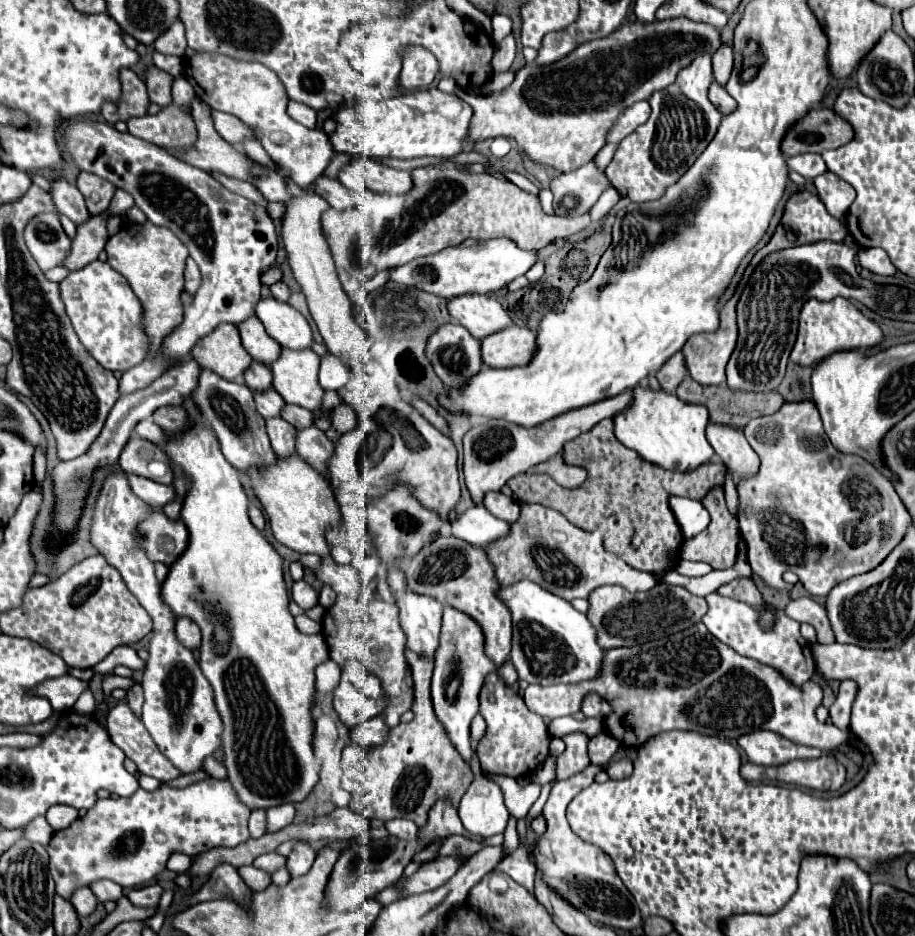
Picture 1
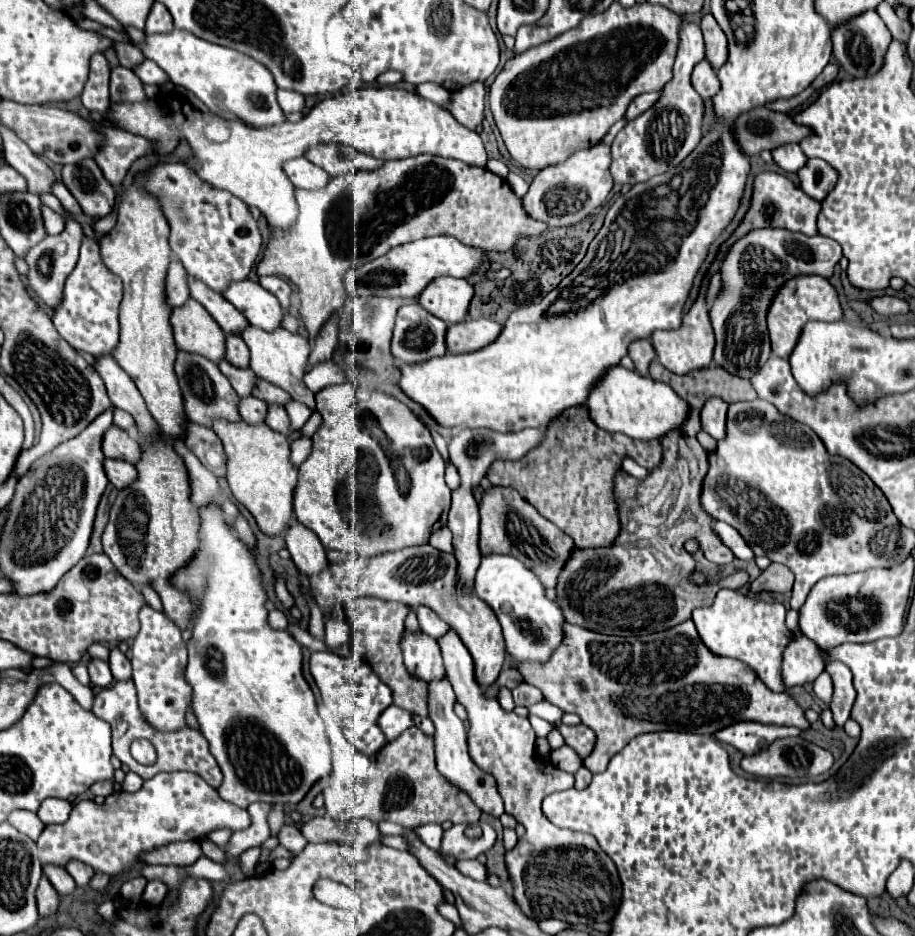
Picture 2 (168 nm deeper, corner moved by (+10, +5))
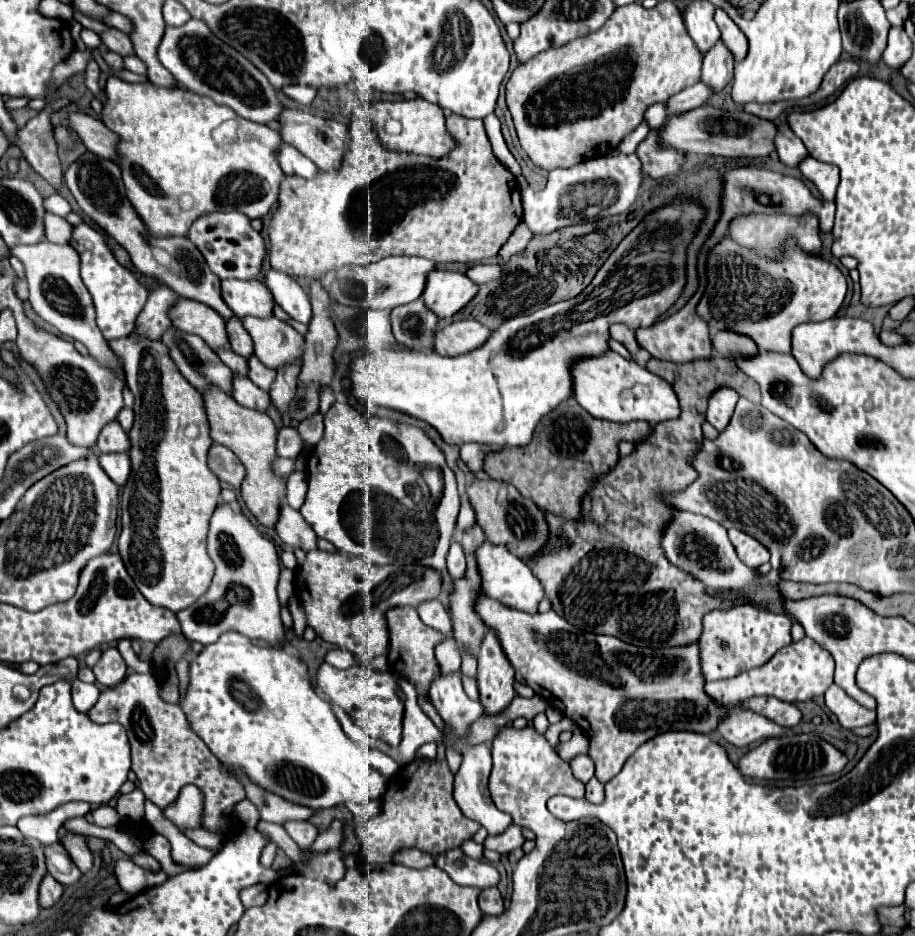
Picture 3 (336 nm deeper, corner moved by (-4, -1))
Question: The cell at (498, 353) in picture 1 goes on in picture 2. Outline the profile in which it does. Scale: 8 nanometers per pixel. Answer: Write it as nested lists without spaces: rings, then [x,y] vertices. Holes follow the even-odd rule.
[[[468,319],[462,323],[452,323],[446,329],[446,349],[448,353],[470,353],[482,349],[488,341],[498,337],[500,325],[490,319]]]

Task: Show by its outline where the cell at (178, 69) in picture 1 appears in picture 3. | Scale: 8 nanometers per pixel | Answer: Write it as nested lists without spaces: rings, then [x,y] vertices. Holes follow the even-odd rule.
[[[116,13],[116,15],[112,15],[108,21],[106,21],[106,25],[110,27],[116,27],[116,29],[120,29],[120,31],[124,31],[124,33],[132,33],[132,23],[124,17],[124,15],[120,15],[120,13]]]

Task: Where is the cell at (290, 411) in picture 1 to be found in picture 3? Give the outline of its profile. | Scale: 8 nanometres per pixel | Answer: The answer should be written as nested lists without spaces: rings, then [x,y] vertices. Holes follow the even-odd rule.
[[[252,355],[252,357],[248,359],[248,367],[250,367],[248,379],[250,379],[256,387],[260,387],[262,391],[270,391],[274,379],[276,379],[276,371],[274,371],[274,369],[268,369],[266,365],[262,365],[256,355]]]

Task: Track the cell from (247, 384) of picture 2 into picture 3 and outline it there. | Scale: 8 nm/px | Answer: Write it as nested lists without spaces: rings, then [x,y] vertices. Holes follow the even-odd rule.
[[[224,349],[224,351],[216,351],[216,353],[234,371],[234,375],[238,375],[238,377],[248,375],[248,363],[240,355],[236,355],[232,349]]]

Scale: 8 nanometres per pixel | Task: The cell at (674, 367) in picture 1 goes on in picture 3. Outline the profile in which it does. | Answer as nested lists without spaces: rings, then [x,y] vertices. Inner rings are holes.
[[[618,323],[618,325],[612,325],[610,327],[610,335],[612,335],[612,339],[616,339],[616,341],[620,341],[632,355],[636,355],[642,347],[640,347],[640,343],[636,341],[636,333],[630,329],[630,327],[626,327],[626,325],[622,325],[622,323]]]

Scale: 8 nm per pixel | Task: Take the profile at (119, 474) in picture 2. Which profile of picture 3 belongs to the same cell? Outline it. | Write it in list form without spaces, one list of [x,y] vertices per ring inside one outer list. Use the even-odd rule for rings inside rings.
[[[102,453],[100,465],[108,473],[108,477],[120,487],[128,481],[128,475],[132,471],[132,463],[128,459],[128,453]]]

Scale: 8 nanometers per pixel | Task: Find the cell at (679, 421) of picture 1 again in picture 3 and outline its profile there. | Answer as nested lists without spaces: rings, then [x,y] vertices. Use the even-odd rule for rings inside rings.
[[[614,351],[582,359],[576,367],[572,367],[572,377],[574,399],[596,419],[608,419],[612,423],[646,421],[656,425],[680,417],[680,403],[672,391],[672,385],[636,361],[628,361]]]

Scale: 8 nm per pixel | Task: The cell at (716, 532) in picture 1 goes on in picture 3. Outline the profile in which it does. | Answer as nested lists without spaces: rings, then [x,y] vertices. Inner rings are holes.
[[[722,355],[684,365],[650,357],[646,367],[674,387],[682,405],[680,417],[660,423],[646,443],[636,445],[632,455],[620,457],[618,465],[582,501],[582,521],[574,523],[546,513],[550,539],[540,559],[526,563],[544,583],[552,609],[574,627],[658,649],[698,641],[702,615],[724,609],[720,603],[726,605],[726,601],[710,597],[700,579],[692,579],[692,575],[672,567],[664,559],[664,551],[660,551],[660,523],[676,507],[664,503],[660,491],[684,491],[688,483],[694,483],[696,469],[692,467],[692,459],[704,439],[702,423],[706,421],[712,393],[720,387],[730,387],[740,397],[760,403],[760,389],[754,379],[748,375],[742,377],[734,361]],[[614,537],[620,543],[614,543]],[[586,561],[590,563],[586,565]]]

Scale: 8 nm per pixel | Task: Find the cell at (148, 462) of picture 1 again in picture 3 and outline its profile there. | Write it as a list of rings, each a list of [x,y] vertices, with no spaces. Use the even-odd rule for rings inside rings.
[[[108,423],[98,437],[98,449],[102,453],[128,453],[128,435],[120,427],[120,423]]]

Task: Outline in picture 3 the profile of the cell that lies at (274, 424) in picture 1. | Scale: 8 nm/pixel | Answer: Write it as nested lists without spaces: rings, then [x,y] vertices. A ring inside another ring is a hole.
[[[234,375],[232,387],[234,387],[232,397],[234,397],[240,405],[244,405],[244,407],[248,407],[248,409],[262,411],[262,413],[270,407],[270,395],[264,393],[262,389],[258,389],[258,387],[254,387],[254,383],[252,383],[250,379],[246,379],[246,377],[236,377],[236,375]]]

